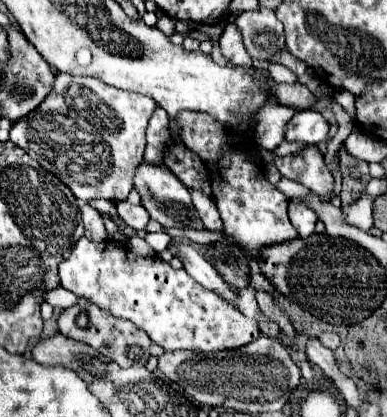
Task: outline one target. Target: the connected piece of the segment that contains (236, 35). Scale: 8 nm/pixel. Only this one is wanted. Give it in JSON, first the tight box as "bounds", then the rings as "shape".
{"bounds":[220,23,252,65],"shape":[[[234,23],[226,25],[226,29],[220,37],[220,51],[222,51],[222,57],[234,65],[252,65],[252,59],[244,49],[240,31],[236,29]]]}

